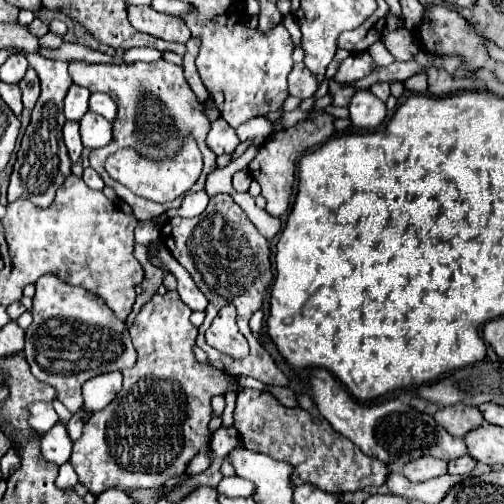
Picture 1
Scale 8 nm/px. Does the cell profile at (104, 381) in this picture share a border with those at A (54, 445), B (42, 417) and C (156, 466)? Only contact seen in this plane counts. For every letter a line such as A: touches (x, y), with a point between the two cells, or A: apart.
A: apart
B: apart
C: touches (114, 397)

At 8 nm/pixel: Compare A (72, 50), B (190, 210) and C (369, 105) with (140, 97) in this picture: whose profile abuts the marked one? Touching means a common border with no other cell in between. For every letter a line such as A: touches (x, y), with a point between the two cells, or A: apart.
A: touches (96, 63)
B: touches (177, 206)
C: apart

